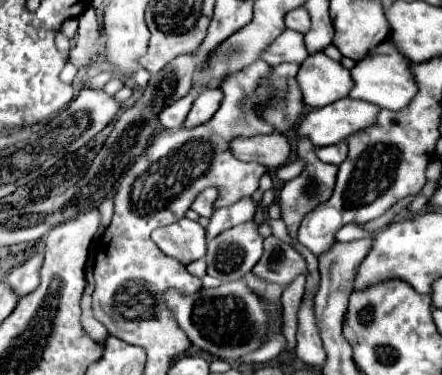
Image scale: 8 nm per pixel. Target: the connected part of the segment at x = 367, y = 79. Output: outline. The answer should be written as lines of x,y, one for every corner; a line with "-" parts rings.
382,42
376,48
372,48
366,54
366,58
358,60
356,66
350,70
354,86
348,94
348,98
364,100
364,102
376,104
380,108
388,108
388,110
404,108
406,104
410,104
410,100
414,98
414,94
418,90
408,68
410,68
410,62
406,58
398,56
398,52
394,52
394,48
390,48
388,42

